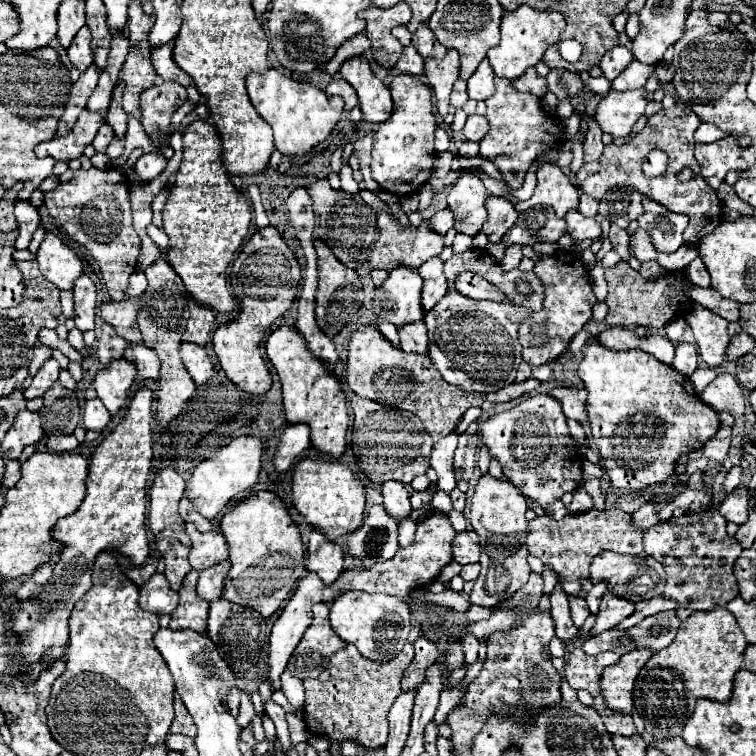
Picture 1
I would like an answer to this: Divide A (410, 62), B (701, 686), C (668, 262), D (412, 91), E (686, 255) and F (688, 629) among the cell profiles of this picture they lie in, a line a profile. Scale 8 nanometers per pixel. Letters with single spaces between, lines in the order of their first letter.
A
B F
C E
D

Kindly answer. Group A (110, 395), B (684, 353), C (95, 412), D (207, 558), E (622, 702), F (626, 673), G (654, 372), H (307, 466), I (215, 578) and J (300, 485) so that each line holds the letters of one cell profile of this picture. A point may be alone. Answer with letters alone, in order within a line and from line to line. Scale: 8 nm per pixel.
A
B
C
D
E F
G
H J
I

